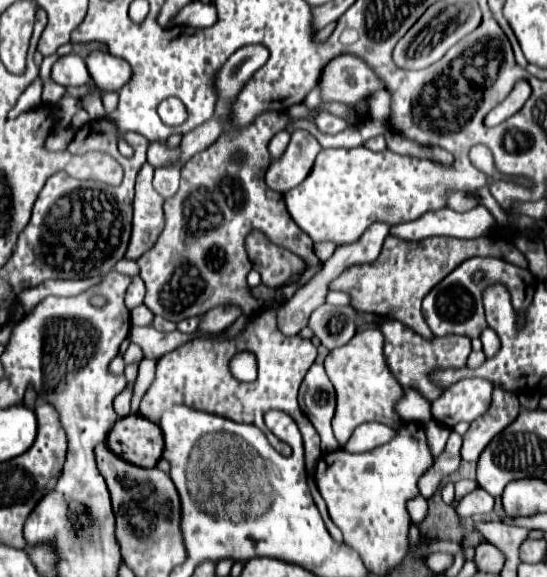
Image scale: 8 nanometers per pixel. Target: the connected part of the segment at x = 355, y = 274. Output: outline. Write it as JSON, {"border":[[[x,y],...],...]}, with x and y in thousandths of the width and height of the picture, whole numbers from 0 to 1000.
{"border":[[[707,407],[697,442],[671,459],[642,459],[634,463],[609,490],[601,494],[609,504],[631,504],[645,515],[645,532],[664,542],[689,542],[697,549],[726,553],[737,563],[751,567],[773,584],[792,584],[784,574],[773,546],[770,546],[770,522],[773,515],[806,487],[814,484],[835,459],[850,449],[868,442],[894,442],[909,449],[923,449],[938,459],[963,463],[952,435],[927,414],[916,411],[876,411],[876,414],[832,414],[832,411],[784,411],[777,418],[748,421]]]}

